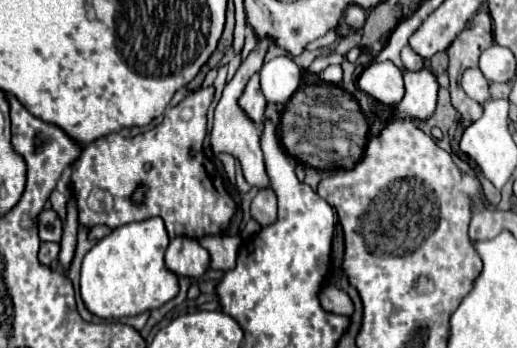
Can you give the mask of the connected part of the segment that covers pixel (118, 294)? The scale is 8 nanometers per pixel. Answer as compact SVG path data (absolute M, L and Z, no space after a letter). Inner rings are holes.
M160 217L128 223L96 241L82 261L80 293L90 313L100 319L120 319L152 311L178 293L178 277L164 265L170 237Z

